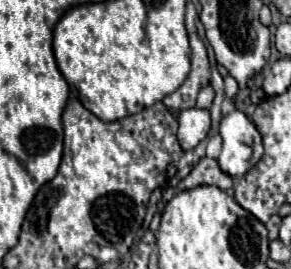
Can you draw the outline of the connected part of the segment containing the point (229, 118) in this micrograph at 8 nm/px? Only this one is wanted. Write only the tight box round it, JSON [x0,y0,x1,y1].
[219,111,263,179]

